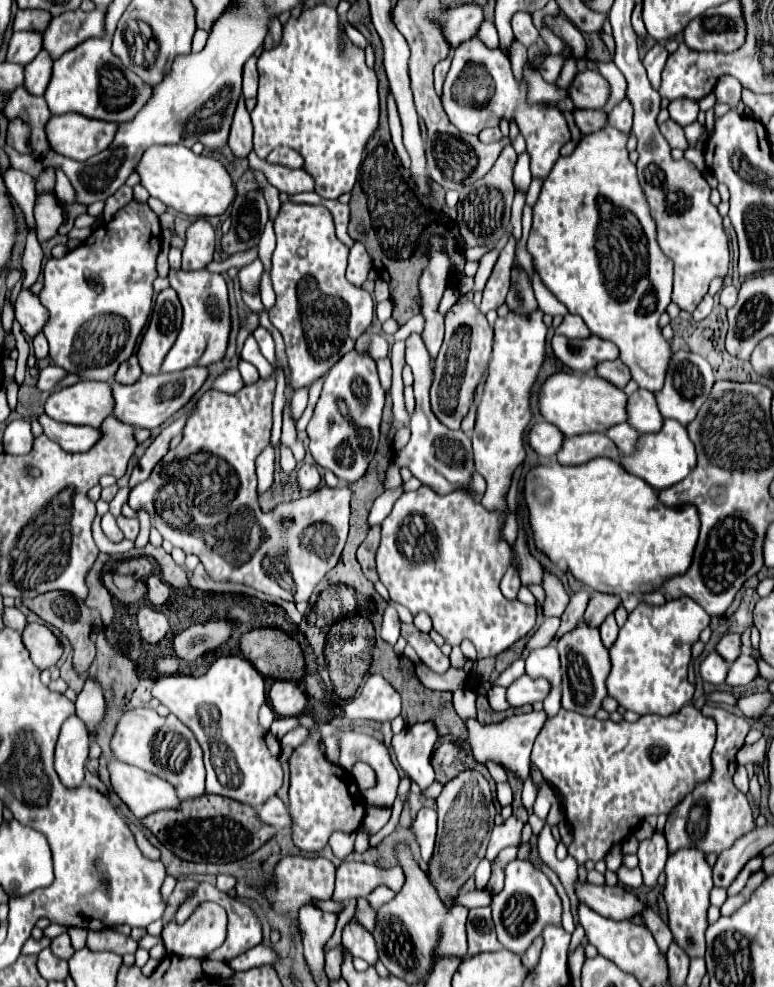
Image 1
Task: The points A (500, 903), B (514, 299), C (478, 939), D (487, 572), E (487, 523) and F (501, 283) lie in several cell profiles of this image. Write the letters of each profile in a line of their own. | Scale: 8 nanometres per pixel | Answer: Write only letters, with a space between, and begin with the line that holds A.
A
B
C
D E
F

